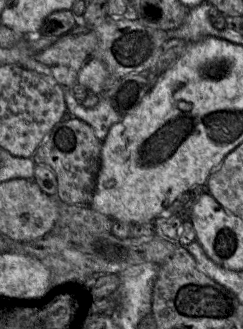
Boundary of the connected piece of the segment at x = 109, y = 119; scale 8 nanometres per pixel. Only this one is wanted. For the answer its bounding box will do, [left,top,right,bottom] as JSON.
[63,87,122,141]

